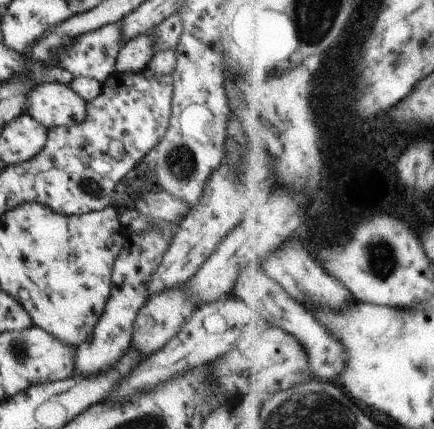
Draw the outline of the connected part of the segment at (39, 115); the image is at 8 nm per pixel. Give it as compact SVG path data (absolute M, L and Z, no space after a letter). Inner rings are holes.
M39 83L29 91L26 114L46 129L69 128L85 120L86 101L69 85Z

